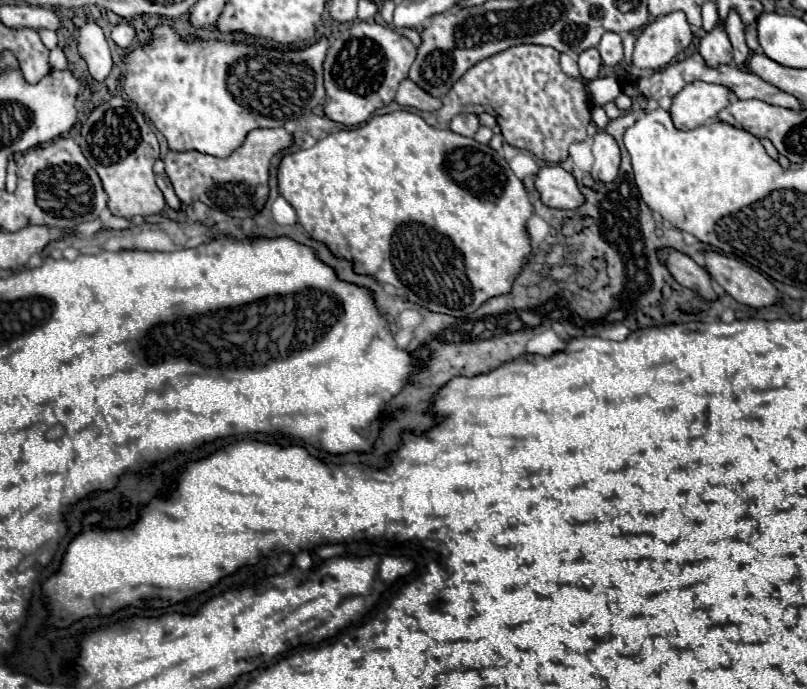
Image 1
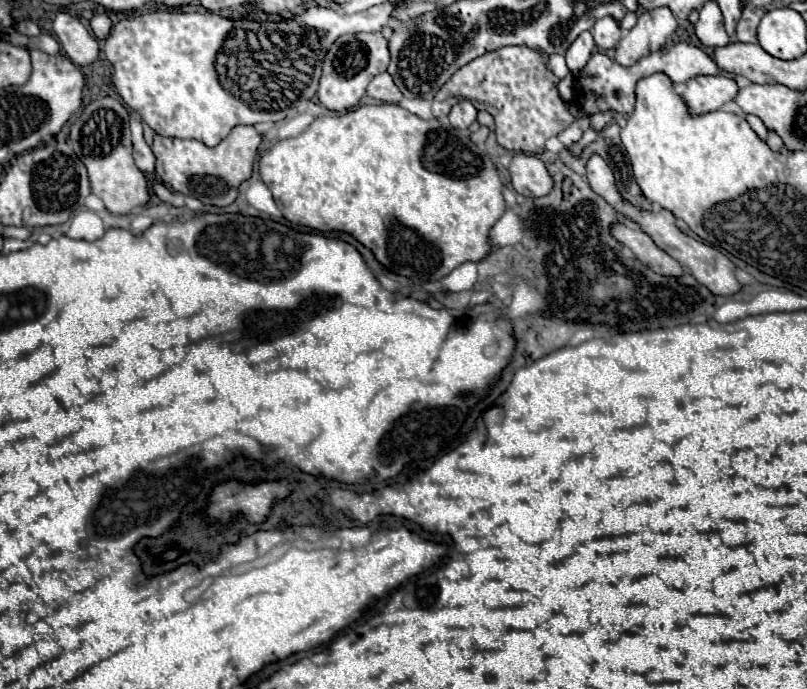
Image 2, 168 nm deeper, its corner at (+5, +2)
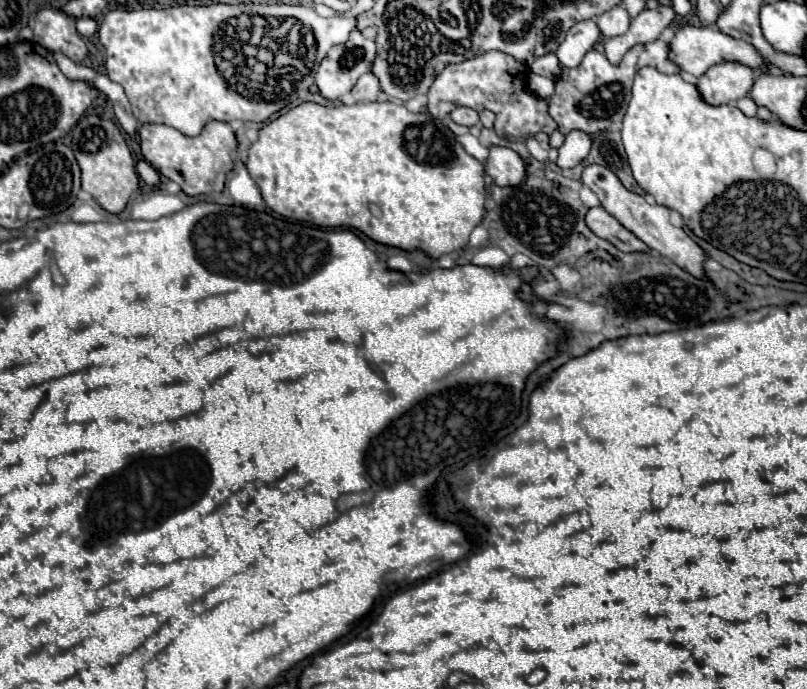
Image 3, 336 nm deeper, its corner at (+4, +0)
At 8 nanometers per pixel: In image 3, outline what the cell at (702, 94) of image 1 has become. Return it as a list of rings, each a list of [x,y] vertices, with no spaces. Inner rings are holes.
[[[738,61],[712,65],[700,79],[698,91],[710,105],[724,105],[748,95],[754,85],[754,69]]]

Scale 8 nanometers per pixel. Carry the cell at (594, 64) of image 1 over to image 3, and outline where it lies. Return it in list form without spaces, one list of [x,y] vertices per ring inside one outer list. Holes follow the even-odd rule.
[[[592,19],[578,21],[574,27],[568,29],[564,41],[560,43],[556,57],[564,67],[576,67],[580,59],[586,55],[588,49],[594,47],[600,39],[600,29]]]

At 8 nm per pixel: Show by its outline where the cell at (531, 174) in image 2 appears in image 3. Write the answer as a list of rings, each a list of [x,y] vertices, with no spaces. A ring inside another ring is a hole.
[[[490,145],[484,171],[488,177],[492,177],[496,185],[506,187],[512,183],[520,183],[520,179],[524,179],[524,161],[518,153],[514,153],[508,147]]]

